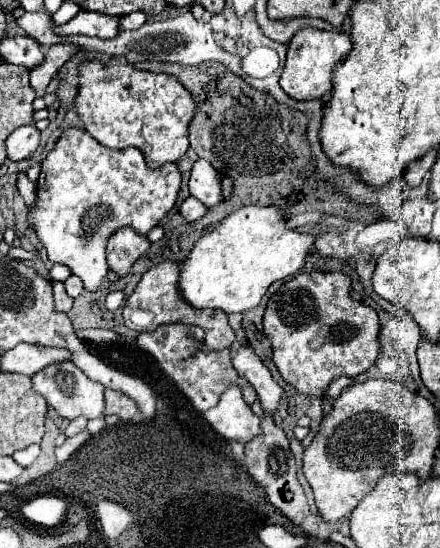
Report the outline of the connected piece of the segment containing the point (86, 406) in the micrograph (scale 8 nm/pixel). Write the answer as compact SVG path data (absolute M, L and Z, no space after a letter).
M56 363L46 369L42 369L34 379L34 389L42 393L46 403L62 417L62 419L76 419L76 417L86 417L86 419L96 419L102 417L104 413L104 385L88 379L74 363Z

